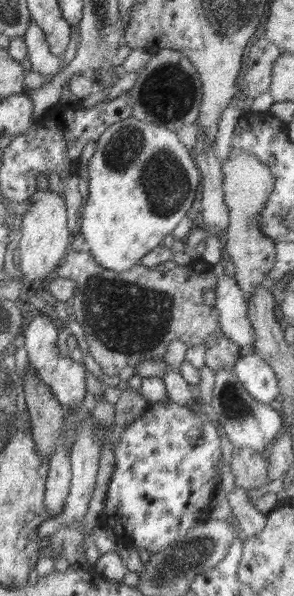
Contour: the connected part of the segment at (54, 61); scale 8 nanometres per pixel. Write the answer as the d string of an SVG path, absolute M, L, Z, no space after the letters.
M30 23L23 41L27 45L28 61L32 65L32 72L42 76L54 76L60 72L63 57L58 57L50 52L48 41L36 23Z

